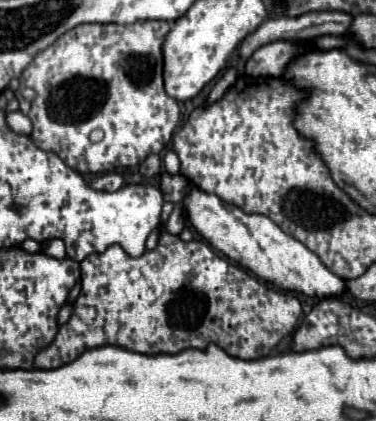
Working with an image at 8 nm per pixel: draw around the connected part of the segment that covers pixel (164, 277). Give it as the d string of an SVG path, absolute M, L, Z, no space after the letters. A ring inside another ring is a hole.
M159 225L159 243L153 251L141 257L129 257L119 245L111 245L105 253L93 253L81 263L81 293L73 303L71 319L59 327L49 347L35 355L35 369L59 369L71 363L87 349L117 345L135 353L159 355L181 353L185 349L207 349L215 343L227 355L237 359L261 359L289 333L295 331L301 315L301 303L293 293L267 287L257 277L251 277L243 267L231 265L205 241L181 241L171 235L165 225Z

